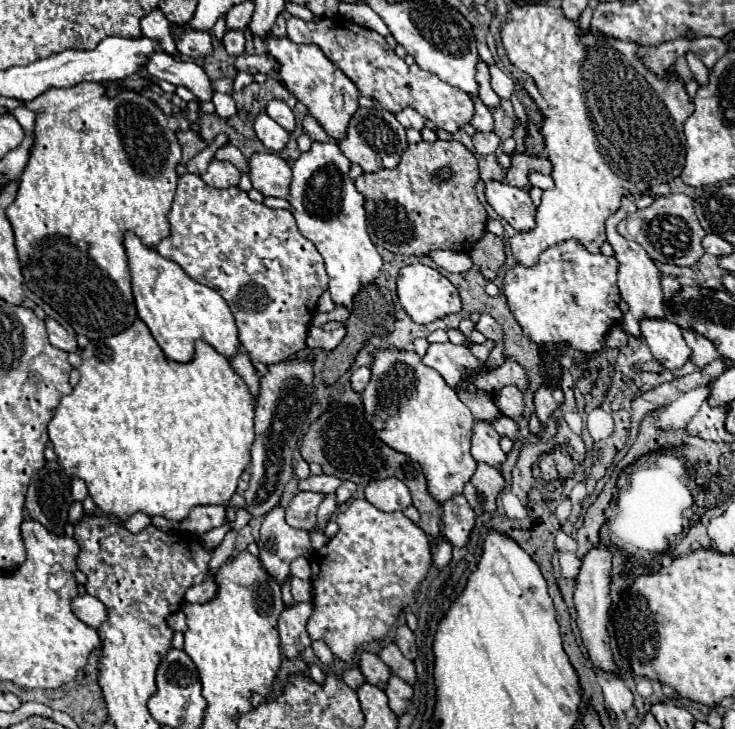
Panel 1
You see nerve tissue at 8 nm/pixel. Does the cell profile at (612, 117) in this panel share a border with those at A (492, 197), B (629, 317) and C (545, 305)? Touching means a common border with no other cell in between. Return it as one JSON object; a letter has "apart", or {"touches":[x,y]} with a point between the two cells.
{"A":{"touches":[534,223]},"B":{"touches":[610,216]},"C":{"touches":[556,244]}}

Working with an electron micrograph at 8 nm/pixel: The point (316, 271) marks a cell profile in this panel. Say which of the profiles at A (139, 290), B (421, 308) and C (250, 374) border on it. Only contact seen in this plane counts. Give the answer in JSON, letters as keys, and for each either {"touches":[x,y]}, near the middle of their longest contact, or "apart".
{"A":{"touches":[207,286]},"B":"apart","C":{"touches":[248,353]}}

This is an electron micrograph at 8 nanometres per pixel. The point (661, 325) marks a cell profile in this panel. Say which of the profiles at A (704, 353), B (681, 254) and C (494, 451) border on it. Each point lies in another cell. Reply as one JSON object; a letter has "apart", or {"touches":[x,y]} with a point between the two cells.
{"A":{"touches":[685,343]},"B":"apart","C":"apart"}

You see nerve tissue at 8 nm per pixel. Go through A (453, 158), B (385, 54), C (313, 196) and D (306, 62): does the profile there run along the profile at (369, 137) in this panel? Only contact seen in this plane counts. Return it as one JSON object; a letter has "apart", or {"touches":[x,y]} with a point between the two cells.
{"A":{"touches":[388,168]},"B":{"touches":[384,110]},"C":{"touches":[343,153]},"D":{"touches":[347,125]}}

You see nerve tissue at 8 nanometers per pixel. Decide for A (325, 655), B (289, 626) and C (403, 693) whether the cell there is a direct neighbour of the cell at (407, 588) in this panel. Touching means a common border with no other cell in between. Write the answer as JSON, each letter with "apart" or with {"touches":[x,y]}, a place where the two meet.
{"A":{"touches":[327,646]},"B":{"touches":[307,623]},"C":"apart"}

